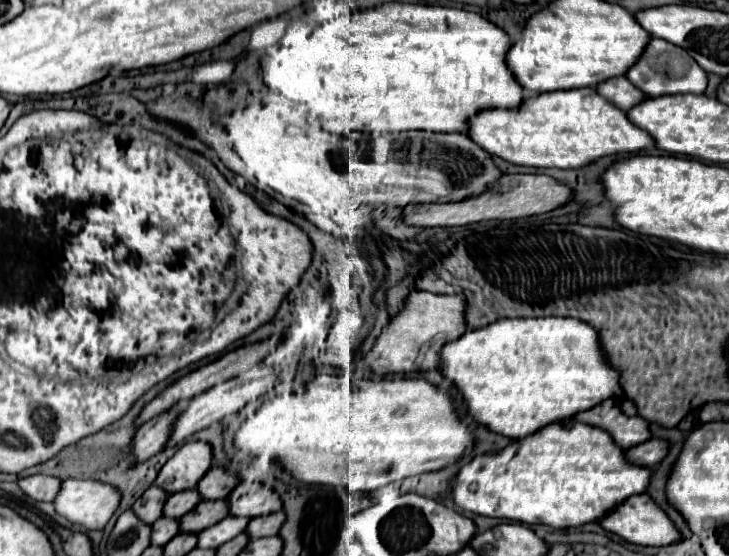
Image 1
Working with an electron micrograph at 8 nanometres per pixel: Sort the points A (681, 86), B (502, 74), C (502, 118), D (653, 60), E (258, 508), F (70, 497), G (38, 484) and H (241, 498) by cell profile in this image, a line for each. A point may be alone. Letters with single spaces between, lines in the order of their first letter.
A D
B
C
E H
F
G

